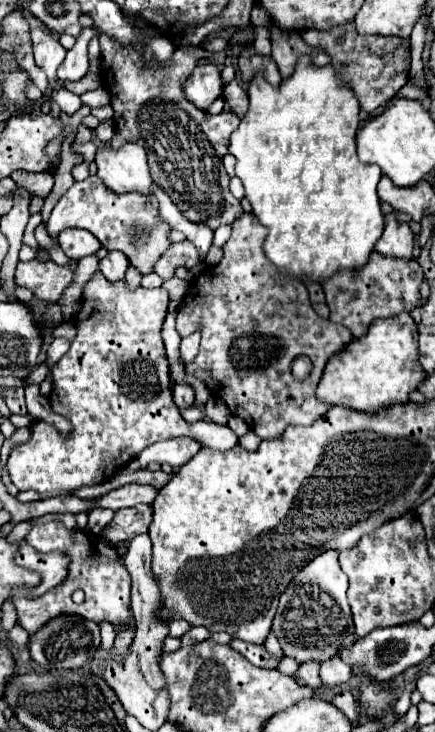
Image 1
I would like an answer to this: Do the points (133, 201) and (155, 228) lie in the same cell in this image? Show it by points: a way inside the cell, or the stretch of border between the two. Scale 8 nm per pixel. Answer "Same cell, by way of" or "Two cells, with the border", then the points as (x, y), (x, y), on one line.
Same cell, by way of (140, 215)

